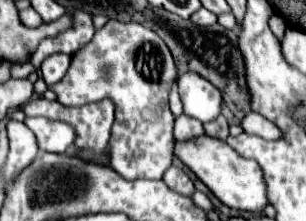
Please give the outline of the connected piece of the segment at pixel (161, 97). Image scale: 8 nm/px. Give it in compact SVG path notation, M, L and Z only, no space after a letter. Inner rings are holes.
M110 19L94 33L86 47L72 55L72 63L62 81L50 85L56 101L66 107L86 105L110 97L116 105L112 135L108 141L108 163L124 179L162 179L174 157L174 115L168 107L168 93L178 69L170 49L158 35L138 23Z

